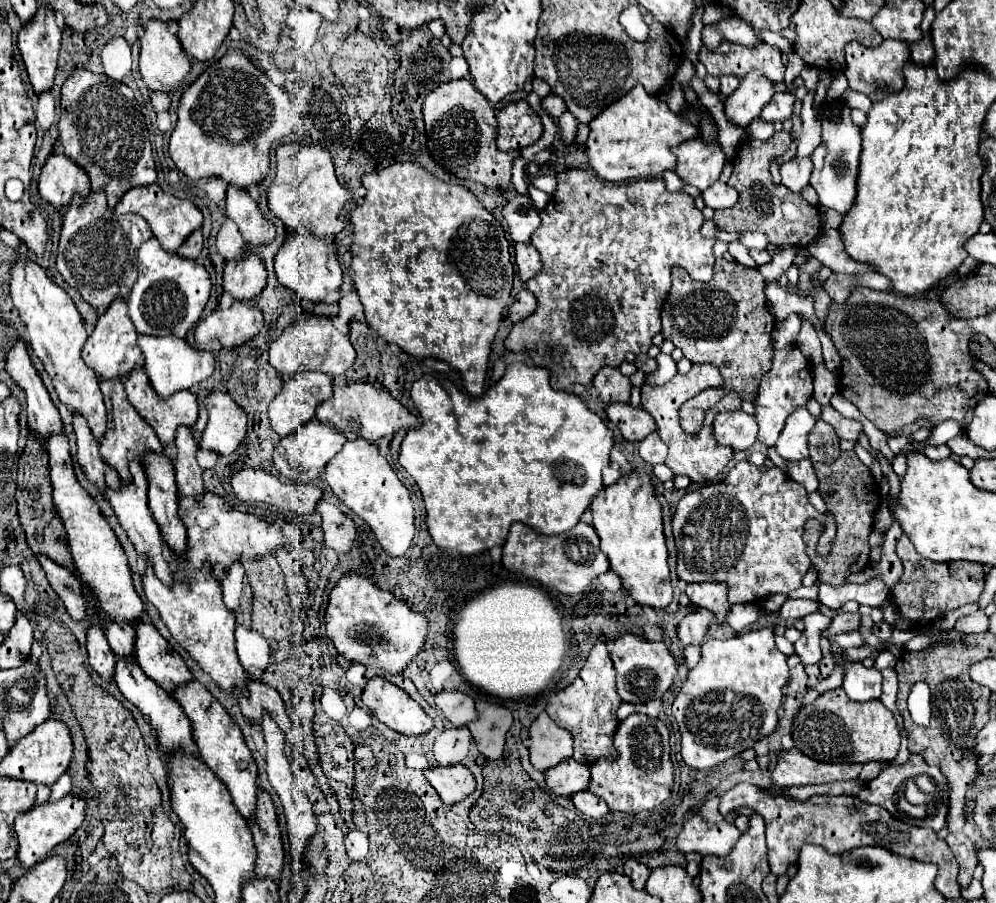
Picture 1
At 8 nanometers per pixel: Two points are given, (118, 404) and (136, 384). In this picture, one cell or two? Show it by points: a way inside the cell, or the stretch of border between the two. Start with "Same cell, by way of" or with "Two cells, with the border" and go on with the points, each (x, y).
Two cells, with the border (125, 378), (124, 385), (129, 402), (133, 405), (134, 411), (137, 411), (138, 415), (141, 415), (142, 419), (145, 419), (151, 428)

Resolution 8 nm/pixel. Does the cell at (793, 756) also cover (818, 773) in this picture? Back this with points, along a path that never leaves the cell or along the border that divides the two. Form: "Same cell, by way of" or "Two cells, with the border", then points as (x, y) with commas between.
Same cell, by way of (805, 769)

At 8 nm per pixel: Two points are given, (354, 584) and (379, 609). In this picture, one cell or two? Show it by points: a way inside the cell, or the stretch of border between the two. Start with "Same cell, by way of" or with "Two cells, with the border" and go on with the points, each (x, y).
Same cell, by way of (364, 603), (377, 605)

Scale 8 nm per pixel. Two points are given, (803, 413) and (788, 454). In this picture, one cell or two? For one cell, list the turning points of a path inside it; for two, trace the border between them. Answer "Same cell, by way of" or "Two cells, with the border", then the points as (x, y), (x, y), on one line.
Same cell, by way of (794, 434)

